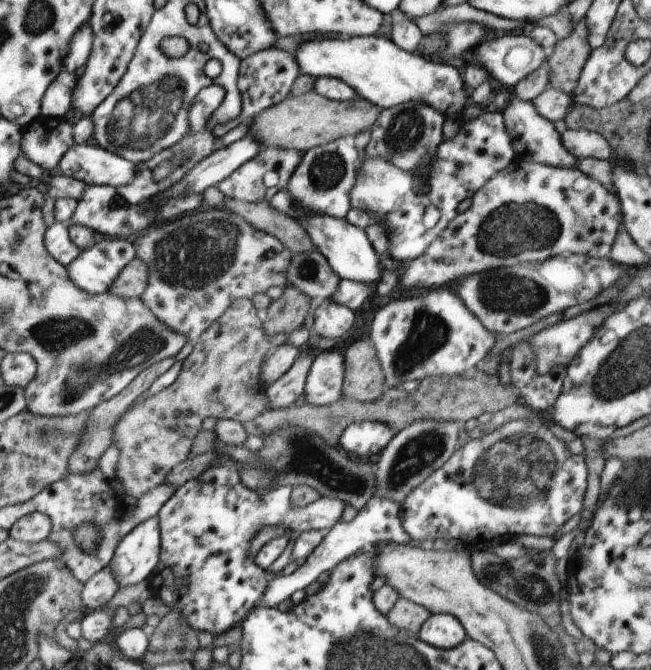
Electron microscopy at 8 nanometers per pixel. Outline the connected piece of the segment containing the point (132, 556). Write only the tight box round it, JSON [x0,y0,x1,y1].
[109,516,161,586]

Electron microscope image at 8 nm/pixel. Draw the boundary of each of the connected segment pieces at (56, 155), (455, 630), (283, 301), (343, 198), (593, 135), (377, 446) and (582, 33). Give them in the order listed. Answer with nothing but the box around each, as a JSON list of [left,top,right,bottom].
[[22,116,76,171],[417,613,467,649],[262,285,311,336],[285,136,358,221],[560,129,614,160],[338,421,397,459],[548,17,591,95]]

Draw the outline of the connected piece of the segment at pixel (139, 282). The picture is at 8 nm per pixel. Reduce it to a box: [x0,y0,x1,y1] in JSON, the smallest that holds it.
[110,258,148,299]

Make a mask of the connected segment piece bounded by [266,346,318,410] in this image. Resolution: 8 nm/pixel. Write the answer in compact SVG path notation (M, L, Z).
M305 346L288 372L266 388L271 410L280 410L294 404L298 396L304 392L306 378L312 368L312 361L316 360L317 355L317 350Z

